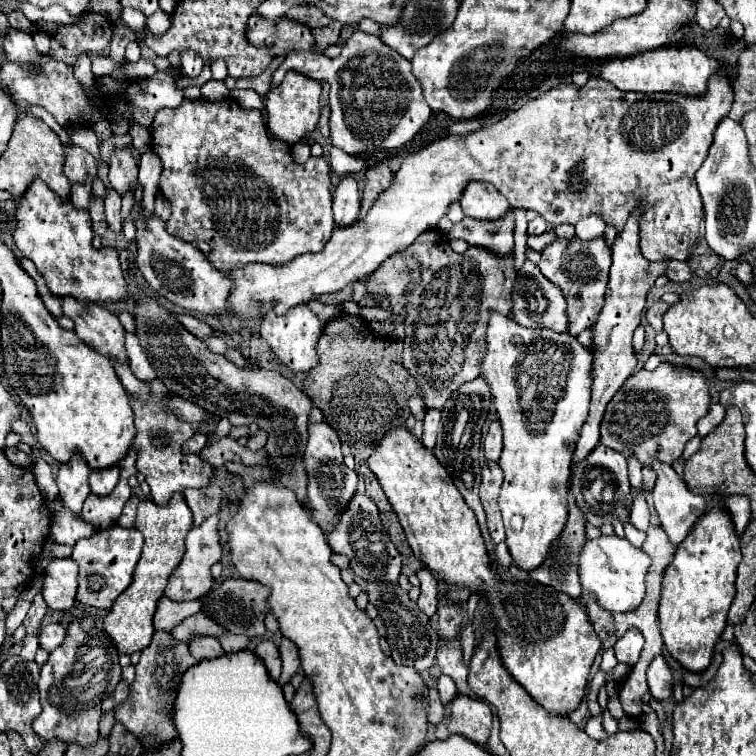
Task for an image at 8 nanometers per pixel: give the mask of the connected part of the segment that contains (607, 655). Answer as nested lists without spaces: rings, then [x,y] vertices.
[[[610,648],[603,652],[600,668],[606,673],[607,682],[613,681],[613,669],[617,665],[617,663],[618,661],[615,657],[613,648]]]

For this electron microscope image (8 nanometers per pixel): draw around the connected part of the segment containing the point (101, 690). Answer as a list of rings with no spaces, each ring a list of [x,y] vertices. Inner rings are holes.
[[[74,619],[66,629],[66,639],[60,647],[56,647],[46,665],[42,665],[40,673],[40,703],[42,713],[36,717],[36,723],[32,723],[34,731],[44,739],[60,739],[60,741],[76,741],[82,745],[92,745],[98,739],[98,723],[100,723],[100,705],[102,701],[116,689],[116,685],[122,681],[122,667],[118,663],[118,649],[112,643],[112,639],[102,631],[100,627],[94,627],[90,631],[82,629],[82,619]],[[58,707],[64,711],[76,711],[78,721],[80,715],[84,723],[58,723]]]

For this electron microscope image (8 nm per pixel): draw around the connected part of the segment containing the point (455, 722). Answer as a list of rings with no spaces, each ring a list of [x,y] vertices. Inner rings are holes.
[[[458,695],[446,707],[446,713],[448,717],[444,717],[444,721],[438,725],[438,739],[462,735],[484,749],[488,747],[488,737],[492,731],[492,711],[484,701]]]

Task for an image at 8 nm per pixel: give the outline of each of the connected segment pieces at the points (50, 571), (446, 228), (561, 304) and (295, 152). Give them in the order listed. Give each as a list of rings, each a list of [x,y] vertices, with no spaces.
[[[72,557],[52,559],[44,573],[42,595],[50,609],[66,611],[76,601],[76,575],[78,567]]]
[[[510,207],[504,217],[496,221],[480,221],[464,217],[460,223],[450,223],[442,219],[438,229],[444,231],[448,239],[466,239],[470,245],[488,247],[492,253],[510,255],[512,253],[512,233],[514,233],[514,209]]]
[[[524,261],[522,269],[516,271],[516,283],[514,283],[514,289],[512,289],[512,319],[516,323],[520,323],[522,327],[532,327],[532,329],[552,329],[552,331],[558,331],[558,333],[564,333],[566,331],[566,315],[564,315],[564,309],[566,309],[566,301],[564,301],[564,295],[562,291],[552,285],[538,269],[538,265],[534,265],[532,261]]]
[[[298,141],[292,145],[292,157],[296,163],[304,163],[310,157],[310,145],[304,141]]]

